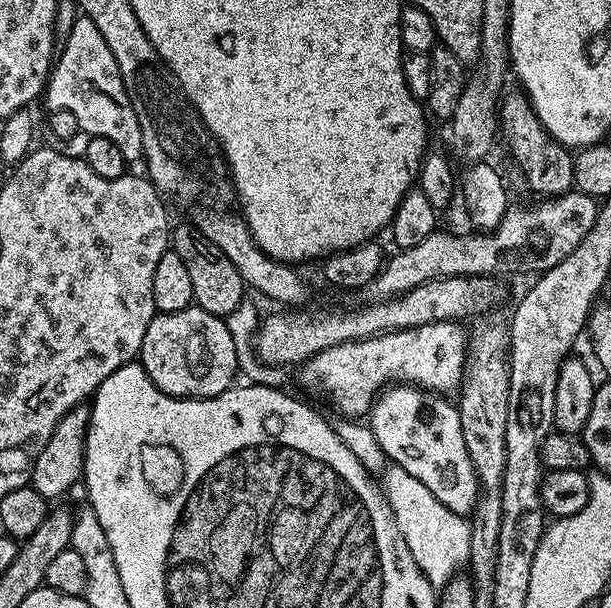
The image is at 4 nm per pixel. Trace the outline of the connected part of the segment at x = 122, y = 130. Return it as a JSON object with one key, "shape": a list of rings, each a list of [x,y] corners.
{"shape":[[[86,16],[76,17],[69,32],[62,39],[61,49],[54,59],[45,85],[48,111],[68,110],[77,116],[79,129],[92,136],[105,136],[121,148],[121,156],[128,164],[138,163],[143,156],[141,124],[133,112],[133,104],[125,92],[117,60],[105,44],[105,36],[97,32],[97,24]]]}

